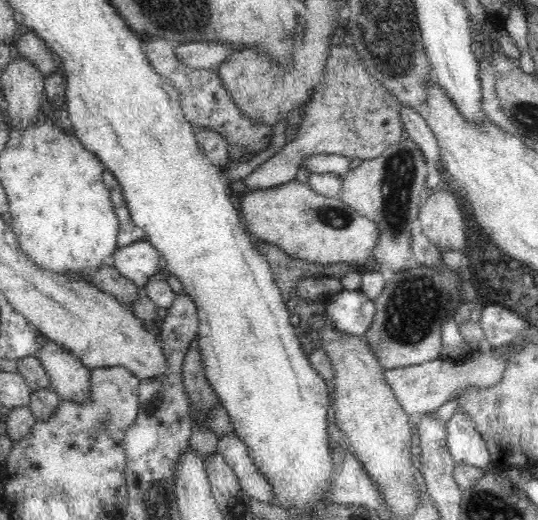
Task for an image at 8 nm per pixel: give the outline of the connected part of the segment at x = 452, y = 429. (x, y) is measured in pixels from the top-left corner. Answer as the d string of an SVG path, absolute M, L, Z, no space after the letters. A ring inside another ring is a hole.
M455 410L446 424L447 445L456 465L472 465L486 469L495 464L487 448L487 442L476 430L469 414Z

